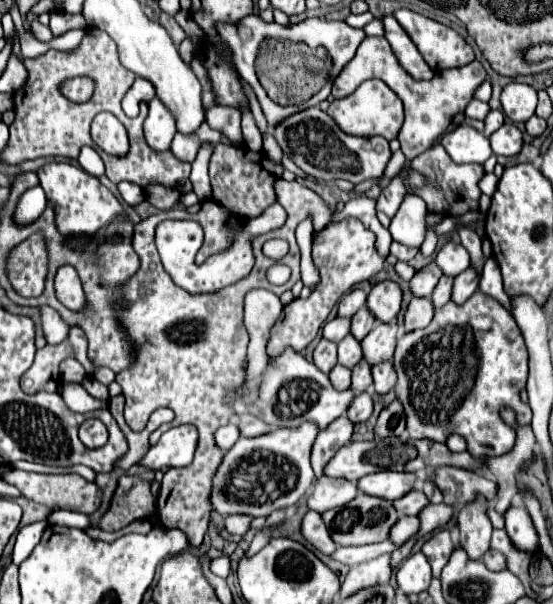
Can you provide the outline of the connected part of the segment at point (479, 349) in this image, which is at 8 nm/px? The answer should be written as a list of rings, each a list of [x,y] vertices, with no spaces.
[[[476,291],[462,305],[454,305],[452,301],[446,303],[440,311],[436,311],[428,327],[404,333],[396,345],[394,367],[398,373],[396,395],[404,405],[408,419],[406,429],[412,439],[426,437],[444,443],[450,433],[460,433],[474,457],[498,457],[512,451],[516,443],[516,431],[500,419],[500,407],[512,407],[516,411],[518,425],[530,425],[532,411],[520,401],[520,389],[526,387],[528,377],[528,351],[524,337],[510,311],[482,291]]]

